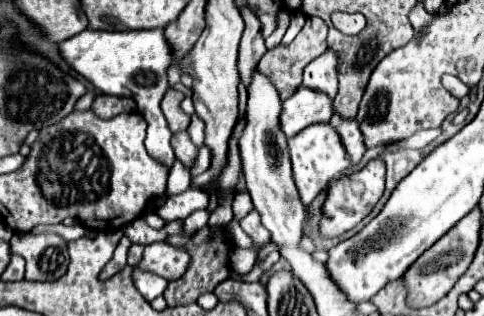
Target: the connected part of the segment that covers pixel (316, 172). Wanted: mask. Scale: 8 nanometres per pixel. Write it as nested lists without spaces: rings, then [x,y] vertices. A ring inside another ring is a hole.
[[[313,124],[301,130],[297,136],[293,136],[289,142],[289,158],[291,158],[291,170],[293,170],[293,182],[297,182],[301,204],[309,206],[311,200],[327,188],[327,184],[337,178],[347,166],[349,158],[341,146],[341,140],[337,132],[329,124]]]

